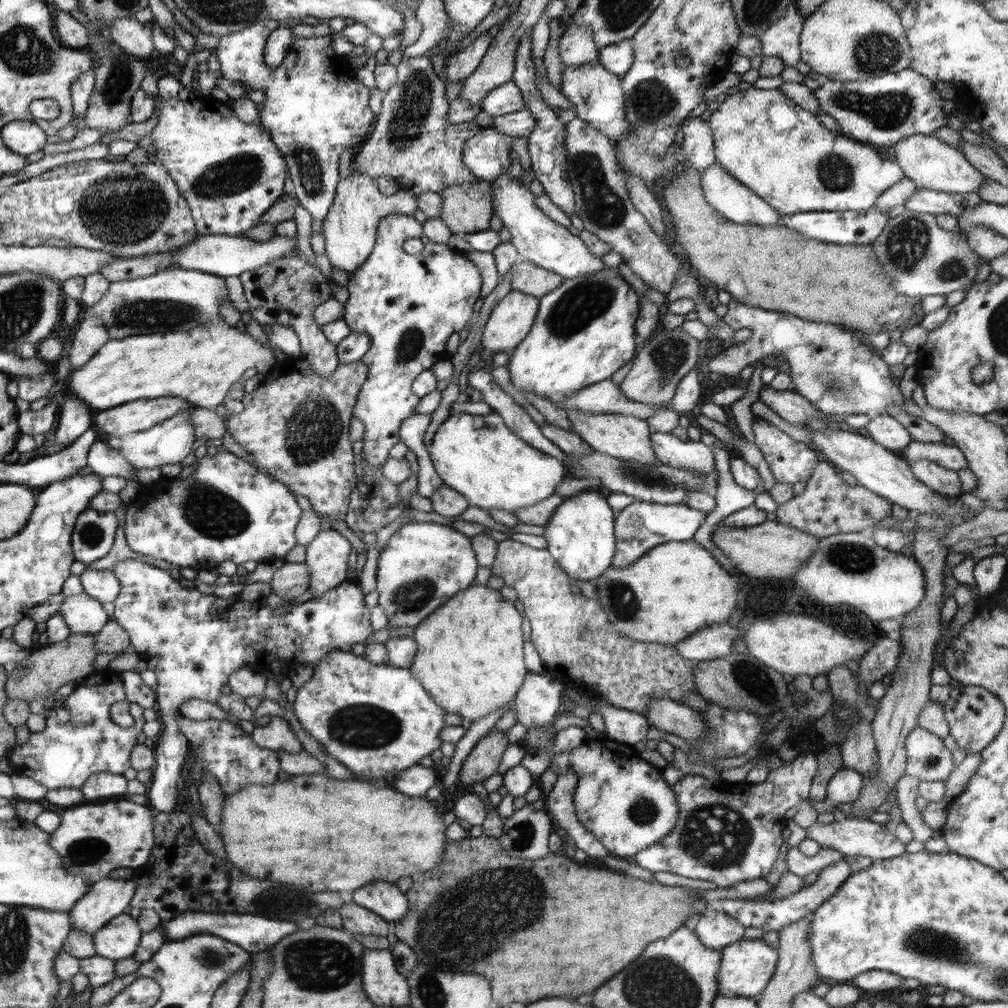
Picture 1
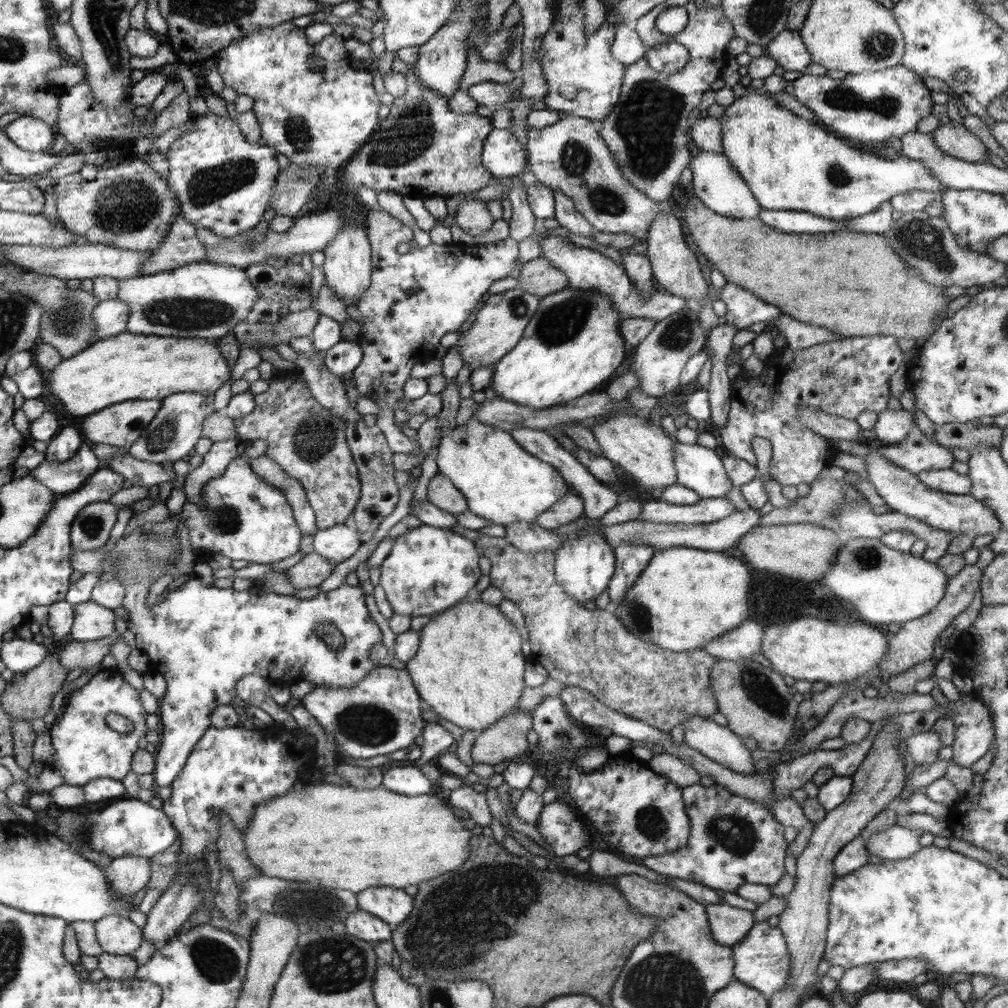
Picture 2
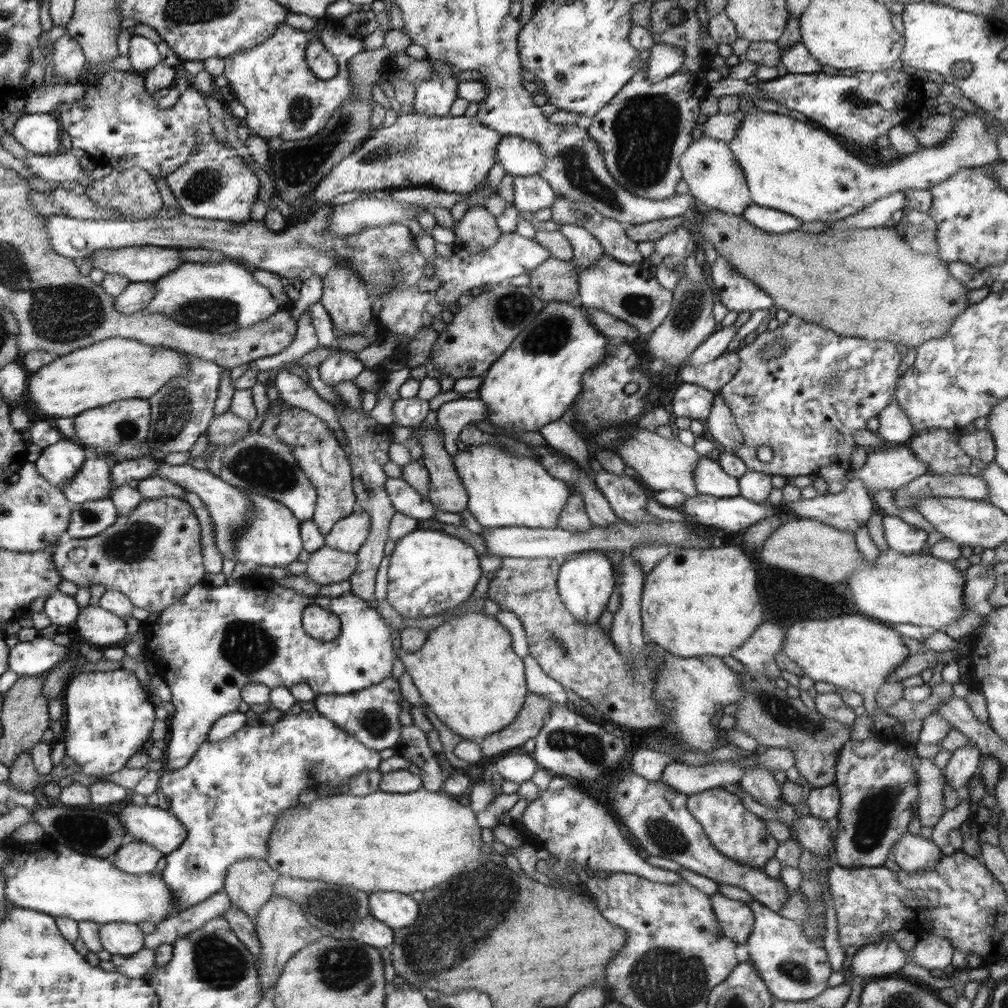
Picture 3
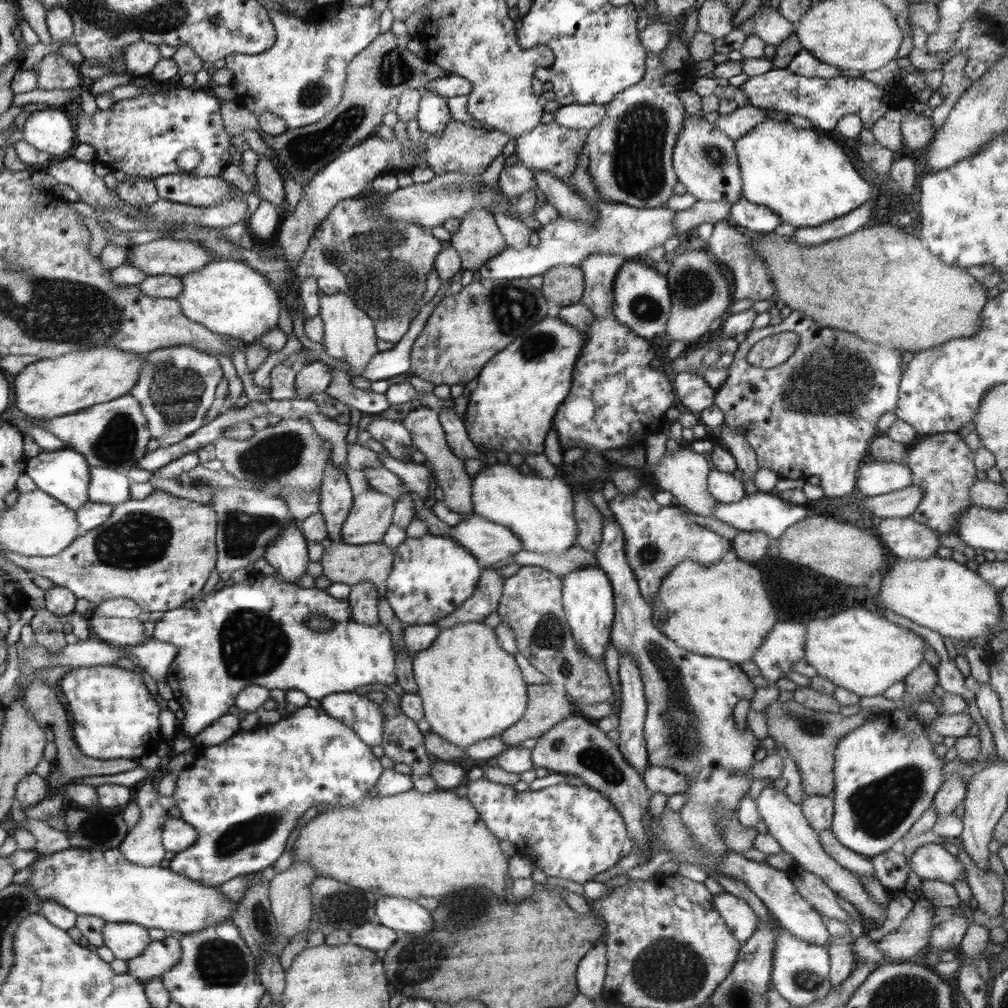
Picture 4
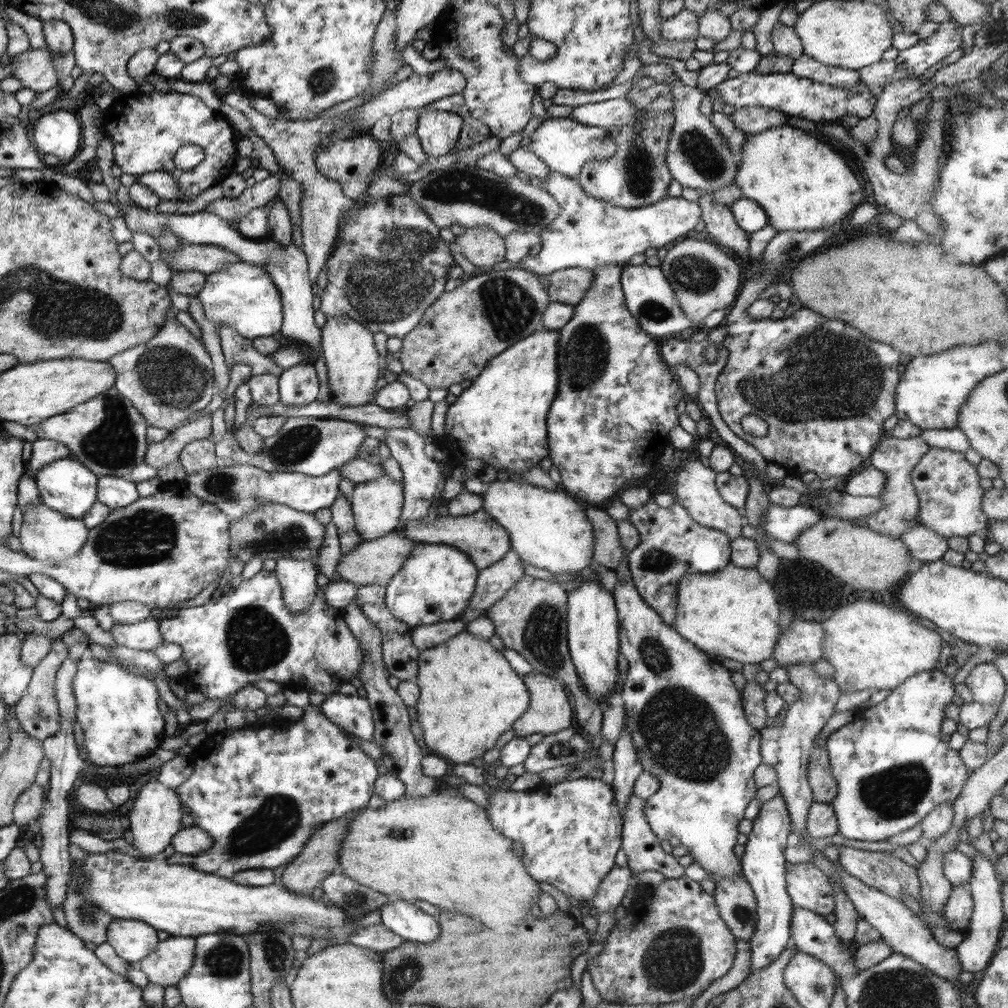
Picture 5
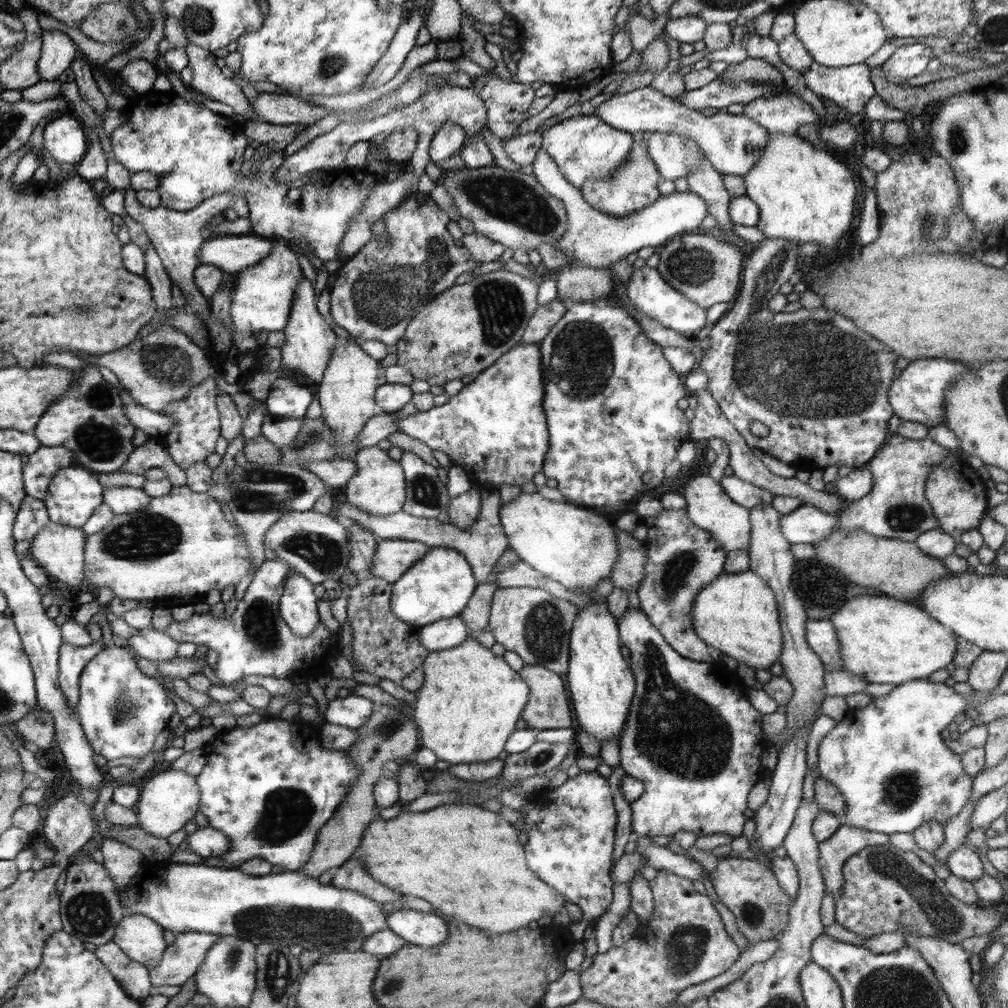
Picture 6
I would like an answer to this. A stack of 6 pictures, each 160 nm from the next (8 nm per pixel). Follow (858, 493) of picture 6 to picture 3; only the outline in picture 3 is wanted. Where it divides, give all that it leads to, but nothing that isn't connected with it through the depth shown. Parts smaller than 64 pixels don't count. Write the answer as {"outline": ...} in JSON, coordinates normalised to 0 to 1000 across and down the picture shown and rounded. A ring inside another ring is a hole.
{"outline":[[[883,440],[862,445],[855,464],[843,466],[865,490],[868,486],[890,487],[904,476],[920,469],[920,462],[909,455],[901,440]]]}

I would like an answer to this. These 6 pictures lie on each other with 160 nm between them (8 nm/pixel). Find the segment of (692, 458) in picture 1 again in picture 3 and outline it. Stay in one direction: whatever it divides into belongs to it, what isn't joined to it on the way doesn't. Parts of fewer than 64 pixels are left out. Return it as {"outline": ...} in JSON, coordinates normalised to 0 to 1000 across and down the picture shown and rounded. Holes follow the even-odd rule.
{"outline":[[[709,451],[694,452],[688,466],[688,478],[693,490],[715,495],[734,492],[732,475],[716,466]]]}

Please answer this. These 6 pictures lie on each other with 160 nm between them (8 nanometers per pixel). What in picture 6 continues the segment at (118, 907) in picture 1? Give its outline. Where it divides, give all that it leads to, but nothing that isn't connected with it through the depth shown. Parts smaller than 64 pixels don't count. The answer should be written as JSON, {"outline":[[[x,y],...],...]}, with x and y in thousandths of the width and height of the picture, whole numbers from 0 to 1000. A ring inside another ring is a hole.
{"outline":[[[168,763],[149,772],[137,792],[133,804],[138,808],[138,817],[147,827],[165,832],[187,817],[198,799],[198,784],[194,771],[184,765]]]}

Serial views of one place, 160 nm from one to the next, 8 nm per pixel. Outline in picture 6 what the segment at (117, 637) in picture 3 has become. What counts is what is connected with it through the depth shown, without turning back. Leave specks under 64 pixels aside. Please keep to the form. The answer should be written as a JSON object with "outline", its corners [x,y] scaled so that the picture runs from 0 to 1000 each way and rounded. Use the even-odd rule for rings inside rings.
{"outline":[[[153,623],[137,625],[137,628],[127,633],[127,641],[137,647],[141,653],[149,657],[167,656],[177,652],[178,637],[164,627]]]}

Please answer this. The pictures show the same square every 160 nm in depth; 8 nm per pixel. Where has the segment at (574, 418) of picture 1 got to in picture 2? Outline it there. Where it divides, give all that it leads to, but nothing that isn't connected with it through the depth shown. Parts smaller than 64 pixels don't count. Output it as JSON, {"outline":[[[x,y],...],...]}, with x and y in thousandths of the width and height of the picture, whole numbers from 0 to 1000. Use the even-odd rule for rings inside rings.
{"outline":[[[609,412],[586,425],[598,452],[614,462],[621,471],[626,471],[639,484],[667,482],[672,480],[672,468],[669,460],[670,444],[668,434],[656,423],[639,418],[631,412]]]}

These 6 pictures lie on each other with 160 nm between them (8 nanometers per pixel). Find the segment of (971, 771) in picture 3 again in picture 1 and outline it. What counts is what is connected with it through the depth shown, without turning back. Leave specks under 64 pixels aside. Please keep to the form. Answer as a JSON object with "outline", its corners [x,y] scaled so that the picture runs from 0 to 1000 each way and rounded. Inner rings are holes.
{"outline":[[[952,680],[942,683],[942,692],[936,697],[937,711],[941,718],[941,728],[958,748],[974,746],[994,725],[998,712],[997,703],[990,691],[970,681]]]}

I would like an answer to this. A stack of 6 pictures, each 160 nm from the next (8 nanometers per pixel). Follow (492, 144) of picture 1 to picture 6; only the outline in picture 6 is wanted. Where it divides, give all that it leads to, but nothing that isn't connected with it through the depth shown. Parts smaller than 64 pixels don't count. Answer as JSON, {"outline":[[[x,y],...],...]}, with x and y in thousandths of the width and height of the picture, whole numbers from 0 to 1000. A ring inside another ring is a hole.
{"outline":[[[575,114],[560,118],[538,132],[537,147],[549,158],[556,171],[569,186],[577,188],[583,177],[603,177],[620,162],[628,149],[629,134],[609,127],[594,115]]]}

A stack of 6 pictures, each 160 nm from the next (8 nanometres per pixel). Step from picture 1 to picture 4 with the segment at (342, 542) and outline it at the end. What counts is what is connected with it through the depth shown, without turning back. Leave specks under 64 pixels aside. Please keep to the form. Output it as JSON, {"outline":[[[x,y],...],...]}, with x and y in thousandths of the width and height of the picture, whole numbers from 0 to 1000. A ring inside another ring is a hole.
{"outline":[[[367,483],[350,492],[350,504],[340,520],[340,538],[376,539],[390,520],[392,494]]]}

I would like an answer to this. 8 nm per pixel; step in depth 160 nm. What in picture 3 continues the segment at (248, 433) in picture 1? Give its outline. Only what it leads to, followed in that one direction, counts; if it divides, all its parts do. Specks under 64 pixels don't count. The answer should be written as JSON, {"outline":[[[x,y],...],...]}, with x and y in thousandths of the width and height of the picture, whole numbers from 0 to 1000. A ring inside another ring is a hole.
{"outline":[[[279,395],[269,399],[268,407],[278,416],[272,433],[291,444],[290,452],[294,460],[304,469],[314,486],[314,499],[310,515],[317,528],[324,531],[337,515],[347,512],[355,504],[353,489],[350,487],[349,458],[345,449],[339,444],[329,425],[312,410],[292,405]]]}

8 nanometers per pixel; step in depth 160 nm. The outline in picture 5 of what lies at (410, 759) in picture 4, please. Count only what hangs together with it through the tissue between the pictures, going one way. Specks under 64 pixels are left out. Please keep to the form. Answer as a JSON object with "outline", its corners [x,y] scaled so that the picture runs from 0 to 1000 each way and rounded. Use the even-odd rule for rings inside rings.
{"outline":[[[347,598],[341,605],[340,610],[342,618],[349,624],[350,630],[354,632],[361,646],[361,661],[355,674],[359,677],[359,682],[363,686],[364,693],[369,699],[370,713],[373,715],[370,736],[373,737],[379,745],[380,758],[384,759],[384,764],[391,767],[402,777],[402,791],[425,791],[433,784],[433,775],[419,766],[418,754],[421,752],[419,740],[411,732],[407,725],[407,710],[403,704],[403,698],[395,687],[388,683],[385,678],[385,671],[381,669],[380,650],[379,650],[379,632],[376,623],[357,605],[356,599]]]}

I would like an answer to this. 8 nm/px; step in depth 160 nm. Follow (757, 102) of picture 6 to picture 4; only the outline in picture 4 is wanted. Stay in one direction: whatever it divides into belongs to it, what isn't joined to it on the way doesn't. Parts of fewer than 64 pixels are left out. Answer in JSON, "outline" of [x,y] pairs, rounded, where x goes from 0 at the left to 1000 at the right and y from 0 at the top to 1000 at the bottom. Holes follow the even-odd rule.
{"outline":[[[740,104],[732,106],[723,113],[714,113],[708,123],[727,140],[730,140],[747,127],[754,125],[759,119],[761,119],[761,115],[757,108]]]}

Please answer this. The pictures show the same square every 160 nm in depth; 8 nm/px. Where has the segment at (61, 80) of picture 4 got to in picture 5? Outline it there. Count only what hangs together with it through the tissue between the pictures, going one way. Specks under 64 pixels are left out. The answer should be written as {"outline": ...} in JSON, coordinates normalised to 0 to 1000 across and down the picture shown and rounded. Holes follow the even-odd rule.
{"outline":[[[30,47],[15,54],[11,61],[14,65],[11,75],[20,79],[24,87],[43,92],[59,83],[53,56],[47,48]]]}

